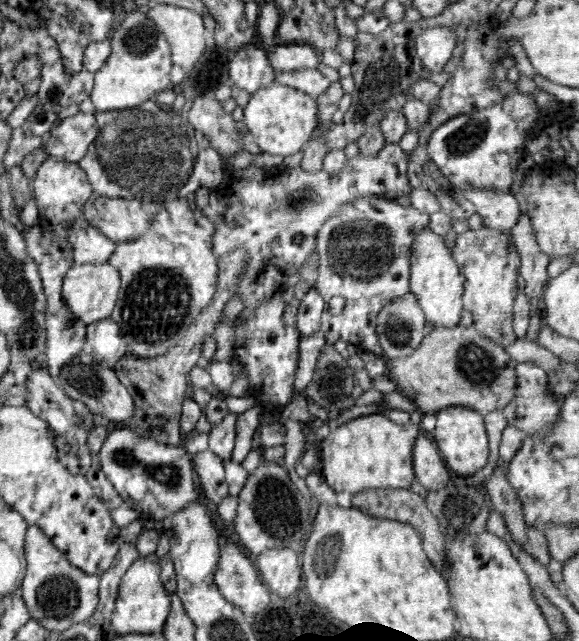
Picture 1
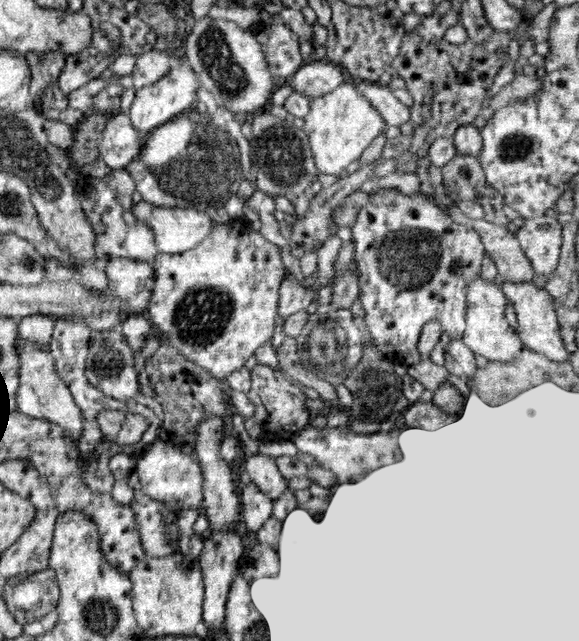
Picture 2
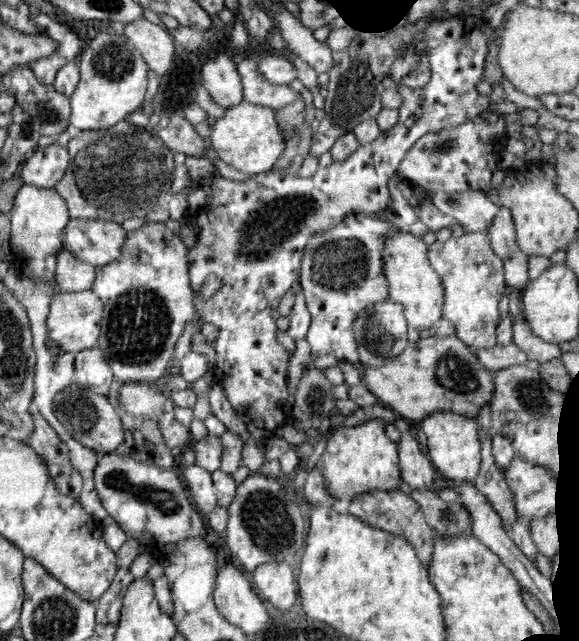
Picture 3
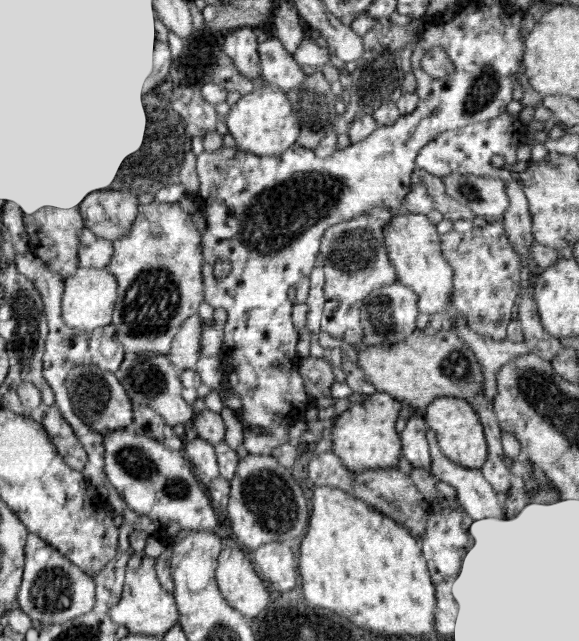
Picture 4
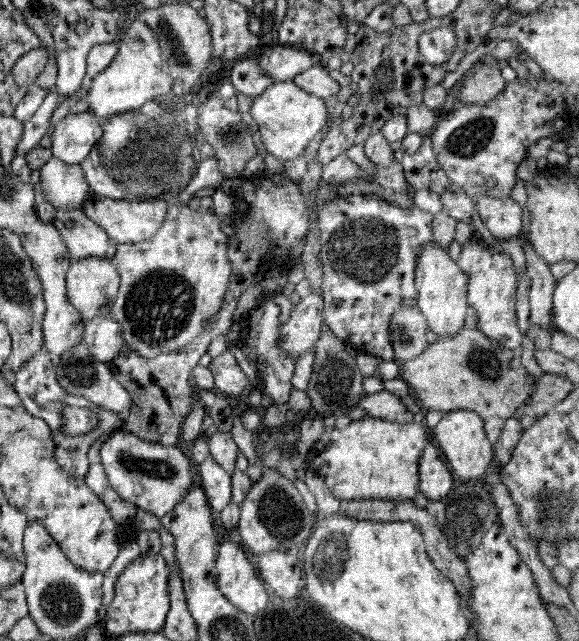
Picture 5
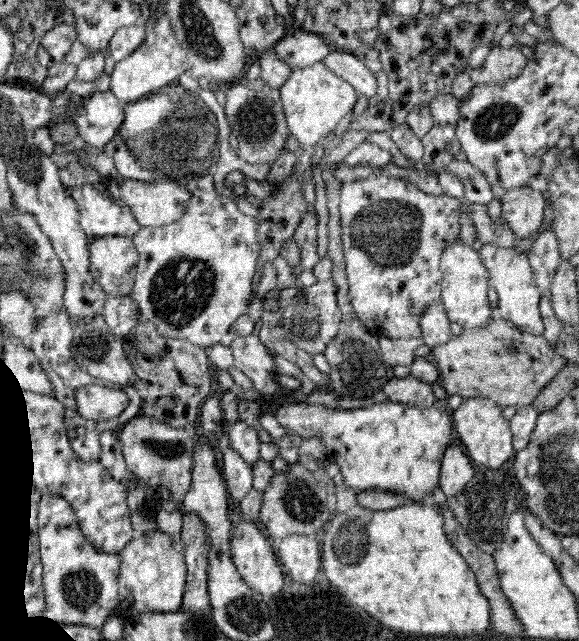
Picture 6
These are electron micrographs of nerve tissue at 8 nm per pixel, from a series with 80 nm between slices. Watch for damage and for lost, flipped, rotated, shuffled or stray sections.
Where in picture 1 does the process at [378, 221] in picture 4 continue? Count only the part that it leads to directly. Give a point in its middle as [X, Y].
[364, 250]

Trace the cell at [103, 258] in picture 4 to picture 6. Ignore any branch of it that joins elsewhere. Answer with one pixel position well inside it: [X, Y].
[101, 215]

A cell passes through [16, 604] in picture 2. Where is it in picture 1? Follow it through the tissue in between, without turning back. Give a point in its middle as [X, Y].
[0, 623]

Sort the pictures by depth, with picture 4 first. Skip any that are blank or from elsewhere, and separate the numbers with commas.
4, 3, 1, 5, 6, 2

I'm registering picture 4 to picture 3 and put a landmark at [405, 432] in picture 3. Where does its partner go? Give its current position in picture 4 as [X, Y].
[414, 421]

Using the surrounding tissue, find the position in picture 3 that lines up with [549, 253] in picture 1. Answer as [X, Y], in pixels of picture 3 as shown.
[532, 258]

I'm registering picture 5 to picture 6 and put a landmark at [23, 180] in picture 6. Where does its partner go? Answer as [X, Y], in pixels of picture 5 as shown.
[2, 200]

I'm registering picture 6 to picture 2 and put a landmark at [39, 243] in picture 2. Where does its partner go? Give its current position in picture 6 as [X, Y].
[20, 220]

